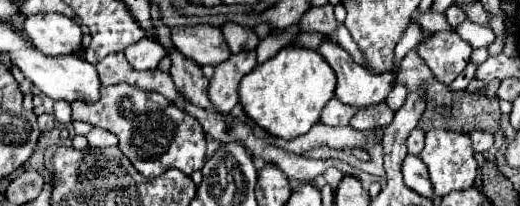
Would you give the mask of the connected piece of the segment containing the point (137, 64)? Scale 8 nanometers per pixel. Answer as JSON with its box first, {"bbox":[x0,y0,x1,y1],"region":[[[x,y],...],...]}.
{"bbox":[124,36,166,70],"region":[[[144,36],[136,44],[128,46],[124,50],[124,56],[134,70],[154,70],[166,52],[154,38]]]}

